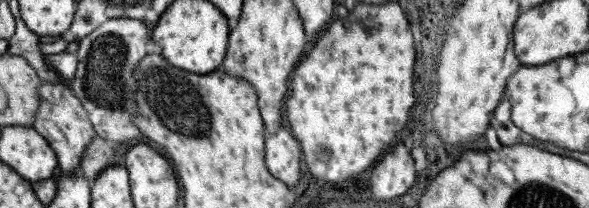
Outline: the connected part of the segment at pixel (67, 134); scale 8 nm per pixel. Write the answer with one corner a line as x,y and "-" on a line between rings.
42,82
38,86
37,92
39,97
38,107
31,127
45,138
55,153
58,169
53,179
62,174
80,172
80,156
88,142
96,136
86,110
82,107
81,101
74,97
73,92
63,82

